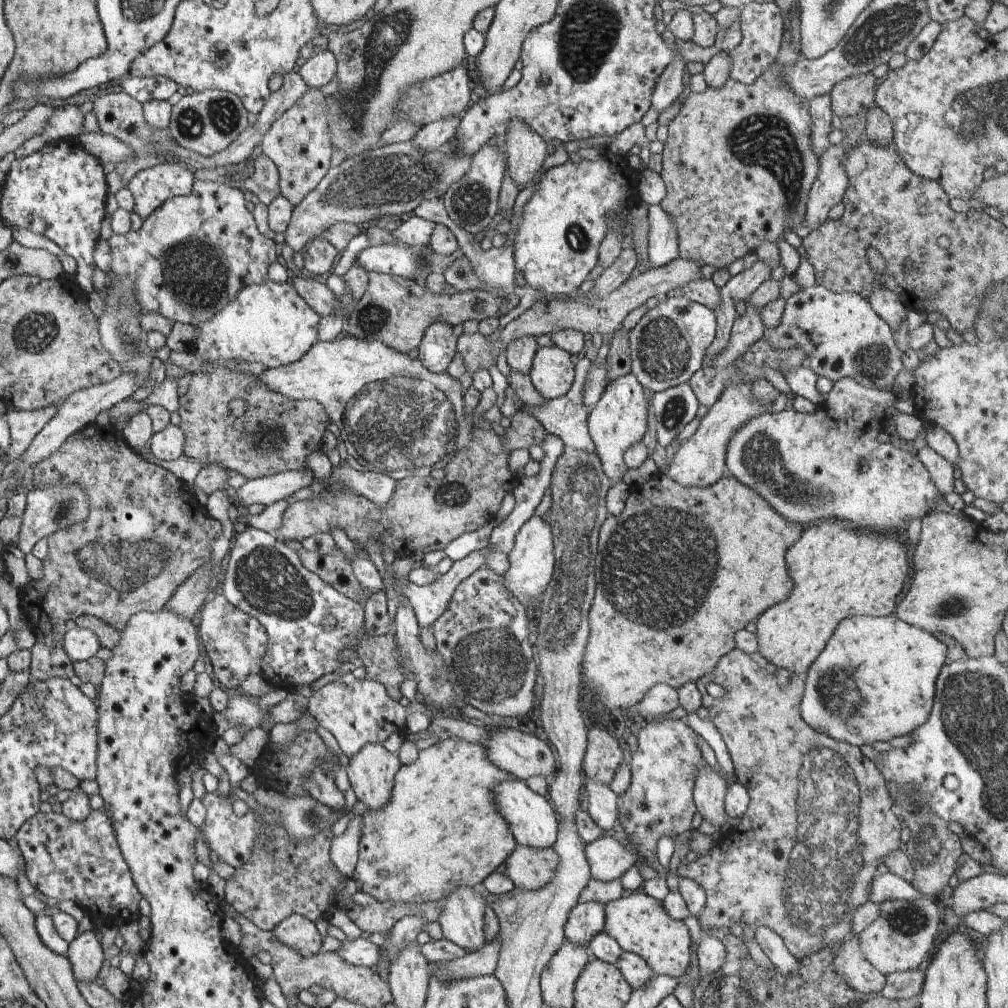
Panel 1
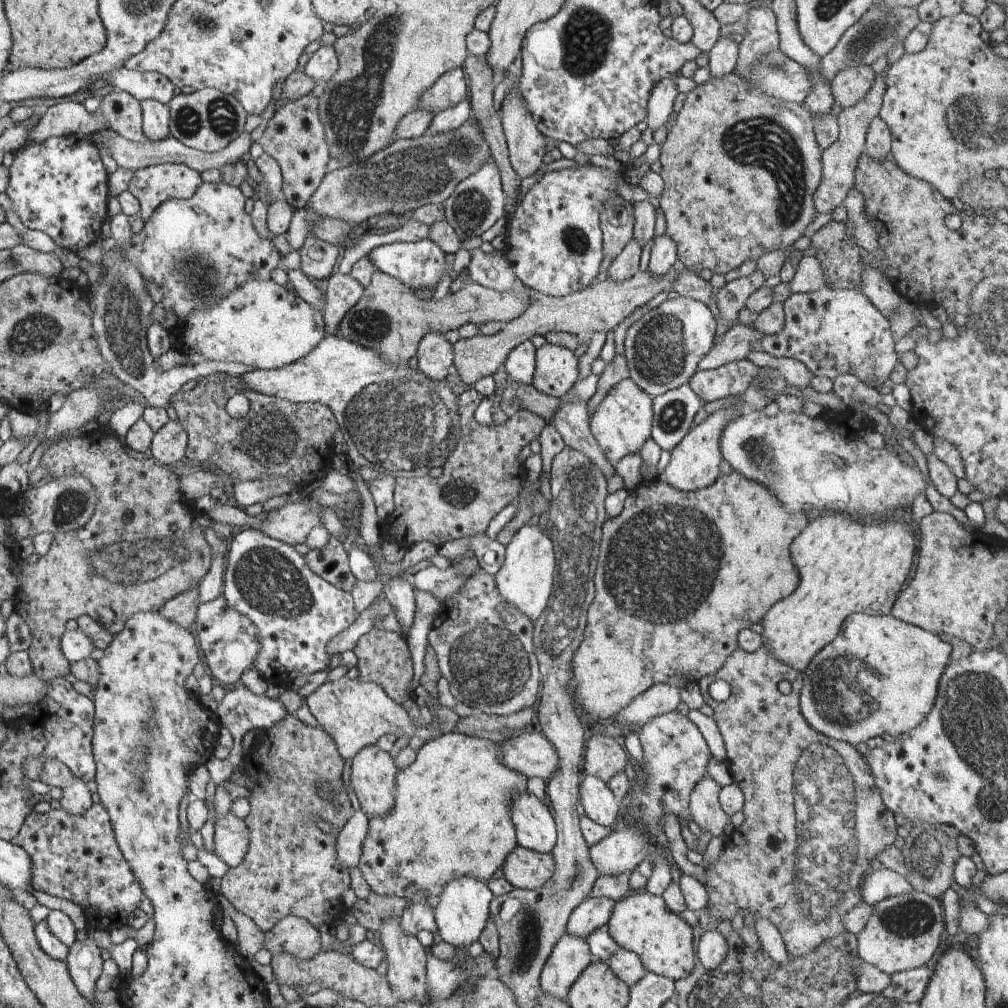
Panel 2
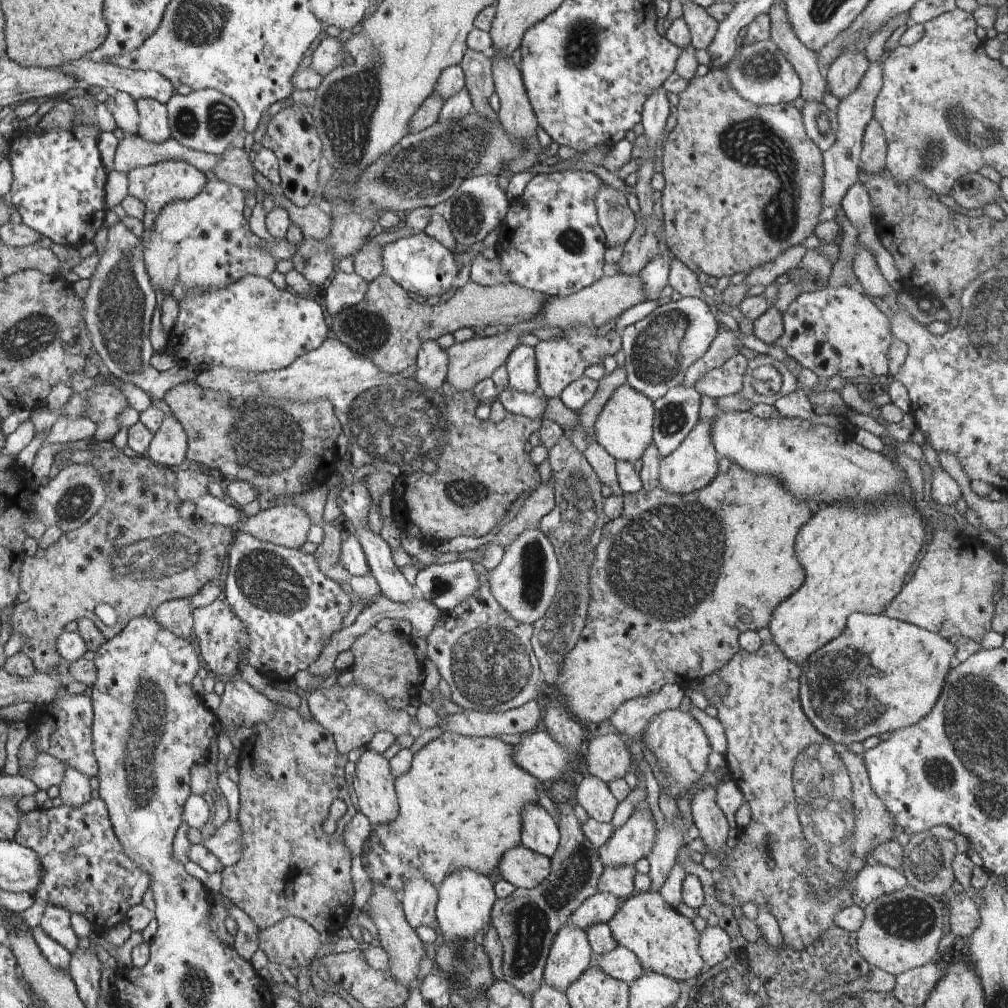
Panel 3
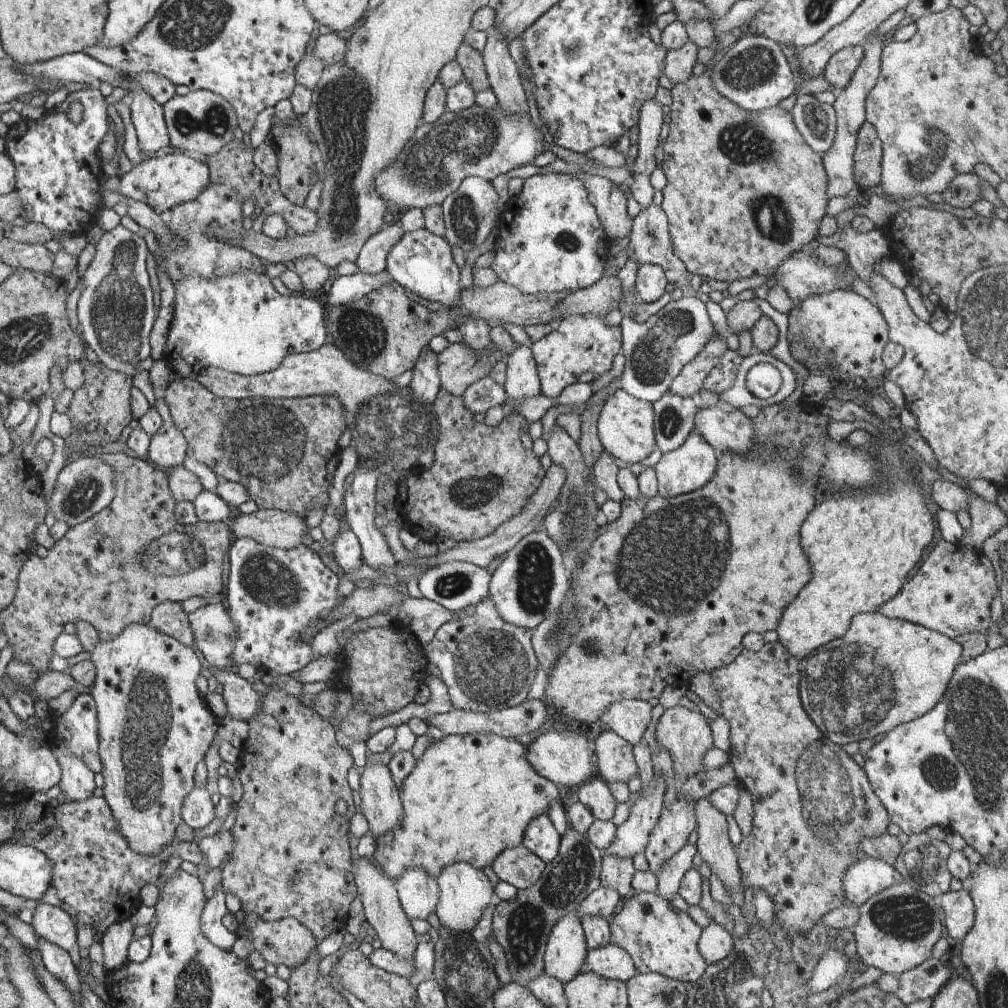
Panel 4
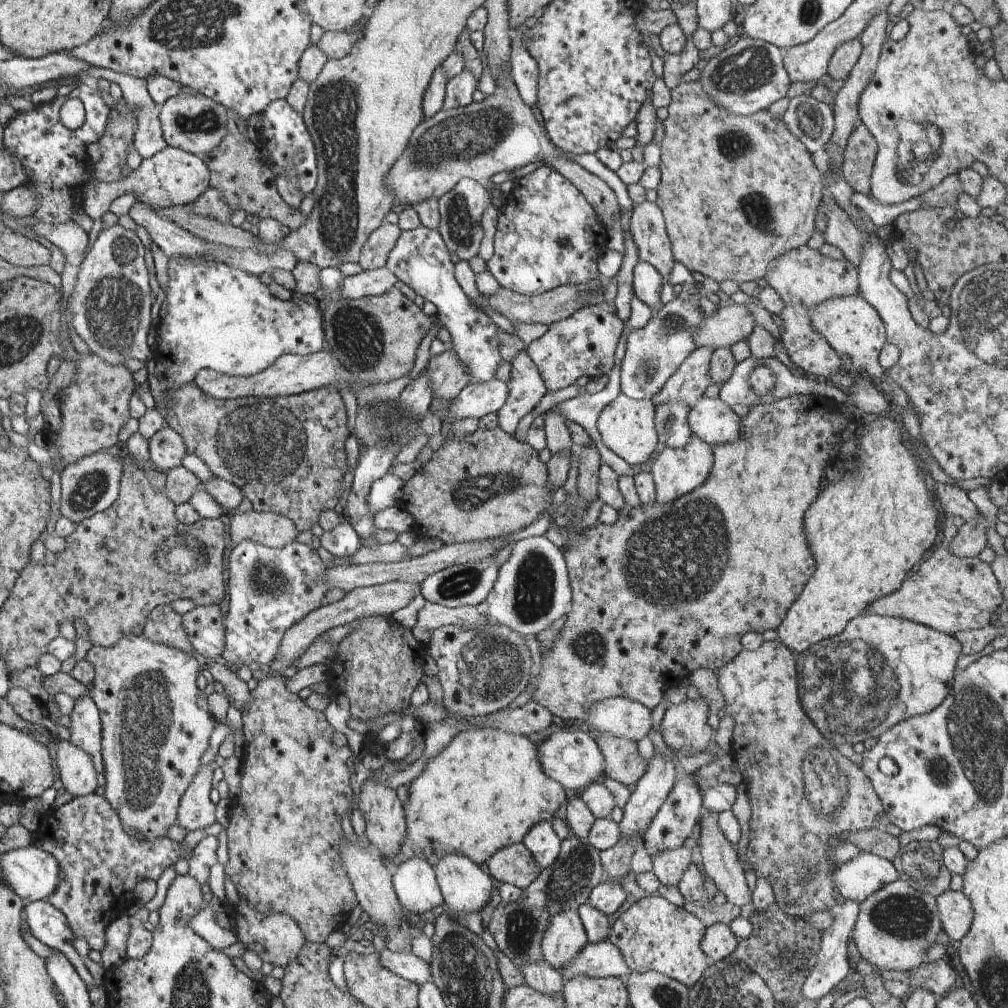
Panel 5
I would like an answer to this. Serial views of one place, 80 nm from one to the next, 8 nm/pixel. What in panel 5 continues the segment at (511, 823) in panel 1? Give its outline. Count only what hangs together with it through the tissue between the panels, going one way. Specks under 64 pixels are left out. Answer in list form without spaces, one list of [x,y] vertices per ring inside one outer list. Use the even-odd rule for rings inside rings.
[[[545,821],[531,826],[522,840],[523,846],[540,870],[551,866],[560,852],[560,841],[551,825],[551,822]]]

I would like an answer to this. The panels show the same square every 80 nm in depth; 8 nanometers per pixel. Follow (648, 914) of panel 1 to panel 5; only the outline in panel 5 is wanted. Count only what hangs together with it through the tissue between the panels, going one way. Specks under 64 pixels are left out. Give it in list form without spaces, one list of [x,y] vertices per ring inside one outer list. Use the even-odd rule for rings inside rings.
[[[654,894],[640,900],[630,899],[611,919],[607,941],[619,950],[630,973],[654,971],[691,987],[710,965],[700,948],[705,930],[693,914]]]

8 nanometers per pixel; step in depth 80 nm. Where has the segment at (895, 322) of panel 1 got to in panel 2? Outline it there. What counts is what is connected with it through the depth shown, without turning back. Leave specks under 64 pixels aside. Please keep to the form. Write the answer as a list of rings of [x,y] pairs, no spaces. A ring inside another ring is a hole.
[[[874,266],[865,267],[860,275],[860,292],[886,319],[899,308],[899,293]]]

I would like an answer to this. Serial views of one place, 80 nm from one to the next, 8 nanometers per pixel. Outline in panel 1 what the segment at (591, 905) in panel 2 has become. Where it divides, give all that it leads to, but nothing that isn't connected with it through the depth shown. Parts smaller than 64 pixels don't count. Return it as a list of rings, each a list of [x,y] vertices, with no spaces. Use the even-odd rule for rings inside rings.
[[[595,901],[577,903],[563,925],[564,940],[588,948],[590,940],[603,932],[604,924],[604,905]]]

